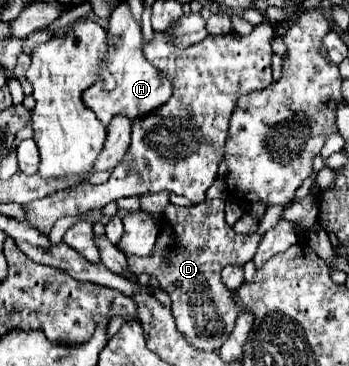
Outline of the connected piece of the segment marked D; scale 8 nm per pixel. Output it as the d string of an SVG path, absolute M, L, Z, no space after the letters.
M314 173L308 177L296 191L294 200L285 205L270 206L259 220L255 233L239 235L225 223L225 201L223 199L205 199L203 203L191 207L167 205L165 209L165 225L157 237L157 245L151 257L127 257L131 273L149 273L155 277L171 297L171 309L177 321L177 329L185 333L185 337L197 349L219 349L227 339L235 325L237 309L233 303L233 295L221 283L221 269L225 265L243 267L253 259L255 249L269 229L280 220L282 212L295 201L305 198L312 191Z

